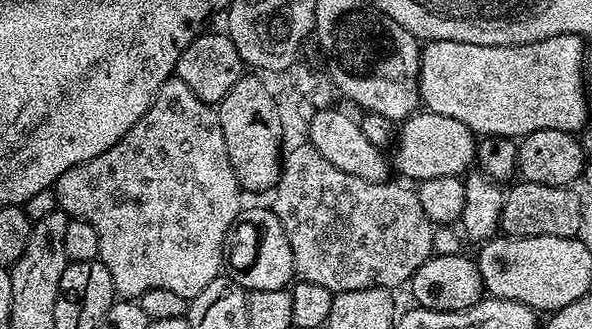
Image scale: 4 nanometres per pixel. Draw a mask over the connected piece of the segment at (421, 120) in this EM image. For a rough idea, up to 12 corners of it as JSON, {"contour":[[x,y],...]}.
{"contour":[[453,116],[398,127],[400,172],[416,183],[476,165],[477,136]]}

